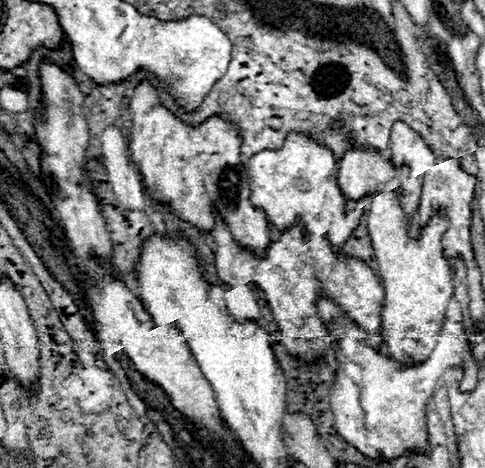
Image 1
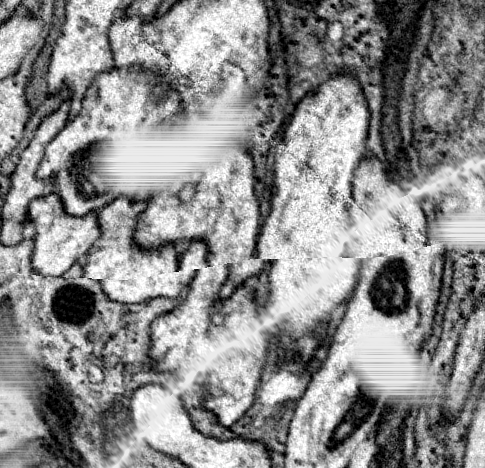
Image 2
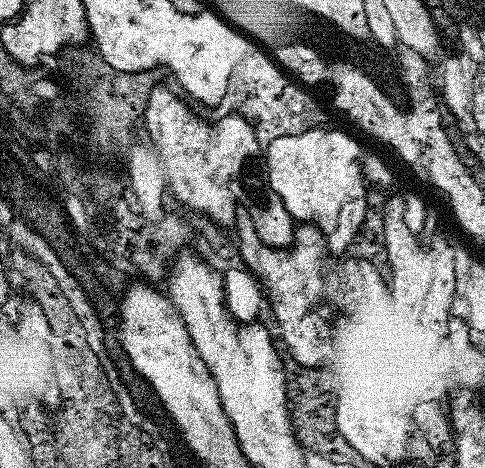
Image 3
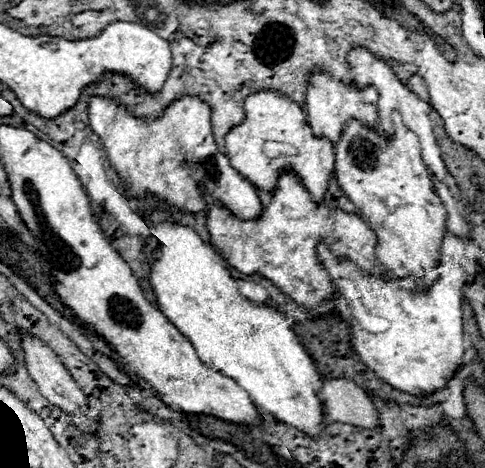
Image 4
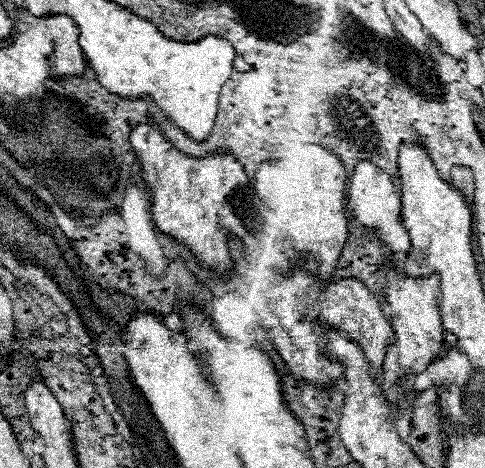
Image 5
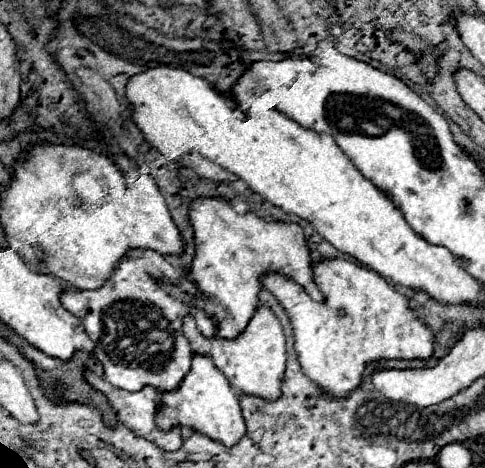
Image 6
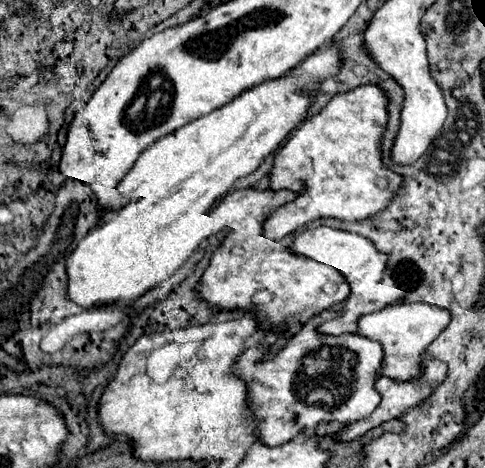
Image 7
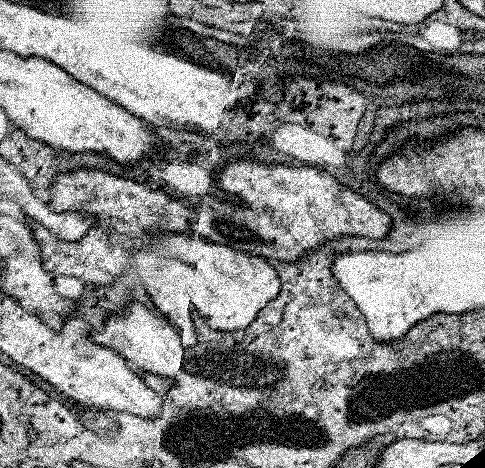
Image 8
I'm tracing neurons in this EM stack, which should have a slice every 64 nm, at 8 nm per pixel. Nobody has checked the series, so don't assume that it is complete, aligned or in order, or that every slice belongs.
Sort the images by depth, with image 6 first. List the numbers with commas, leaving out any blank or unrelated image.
6, 7, 2, 4, 1, 3, 5, 8

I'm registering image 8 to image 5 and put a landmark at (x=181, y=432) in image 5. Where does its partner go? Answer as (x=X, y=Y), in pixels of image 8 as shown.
(x=152, y=66)

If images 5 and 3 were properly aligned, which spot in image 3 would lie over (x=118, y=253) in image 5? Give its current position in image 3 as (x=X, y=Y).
(x=128, y=237)

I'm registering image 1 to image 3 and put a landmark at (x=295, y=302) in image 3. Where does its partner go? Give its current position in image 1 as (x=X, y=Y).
(x=293, y=309)

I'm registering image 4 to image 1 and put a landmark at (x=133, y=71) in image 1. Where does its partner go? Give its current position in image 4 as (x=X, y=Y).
(x=84, y=100)

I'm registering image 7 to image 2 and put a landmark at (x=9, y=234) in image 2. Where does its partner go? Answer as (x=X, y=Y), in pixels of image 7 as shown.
(x=429, y=370)

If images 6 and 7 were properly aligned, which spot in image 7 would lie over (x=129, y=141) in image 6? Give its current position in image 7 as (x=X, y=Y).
(x=133, y=311)

